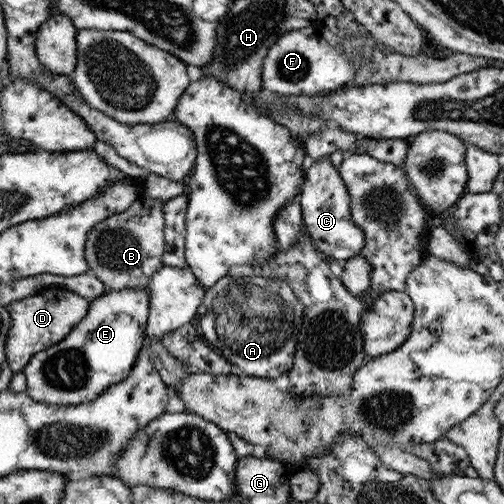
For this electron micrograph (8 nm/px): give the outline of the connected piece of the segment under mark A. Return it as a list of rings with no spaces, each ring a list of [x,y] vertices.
[[[222,276],[213,286],[205,289],[201,299],[201,310],[203,309],[205,314],[199,319],[201,337],[215,346],[219,355],[223,356],[229,365],[233,364],[243,374],[259,379],[273,380],[289,372],[294,360],[298,327],[302,321],[304,306],[285,281],[261,276]]]

